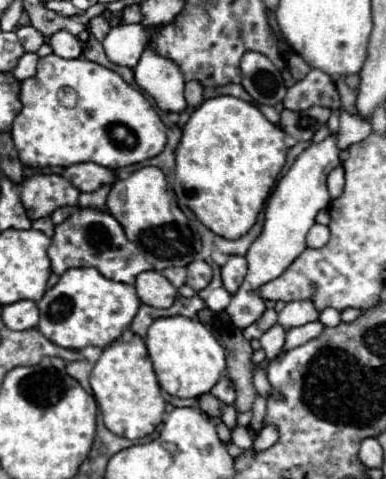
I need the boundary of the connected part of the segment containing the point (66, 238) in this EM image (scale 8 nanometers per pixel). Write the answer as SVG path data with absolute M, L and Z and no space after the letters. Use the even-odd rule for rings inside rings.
M89 207L77 209L65 223L55 227L55 235L49 247L49 259L51 269L57 277L61 277L71 267L95 267L107 279L131 285L135 283L135 277L139 273L153 269L141 247L125 237L123 227L111 213Z

